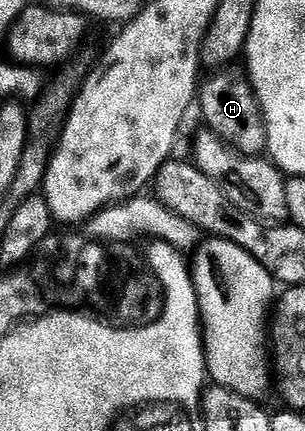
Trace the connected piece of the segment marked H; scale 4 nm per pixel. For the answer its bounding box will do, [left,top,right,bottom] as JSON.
[196,67,267,157]

